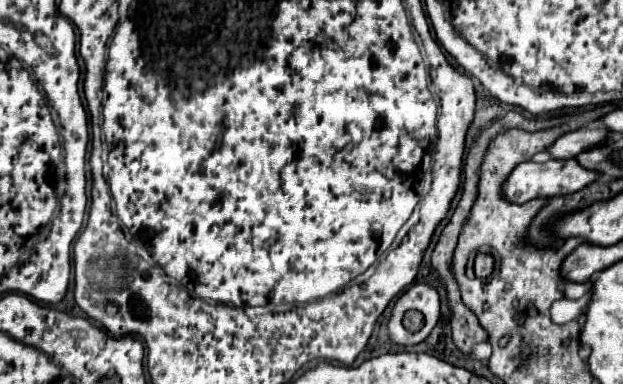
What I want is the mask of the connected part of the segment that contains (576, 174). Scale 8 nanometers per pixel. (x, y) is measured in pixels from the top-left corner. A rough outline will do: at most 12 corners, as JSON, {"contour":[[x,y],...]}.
{"contour":[[569,160],[519,164],[503,196],[521,204],[565,196],[599,172]]}

